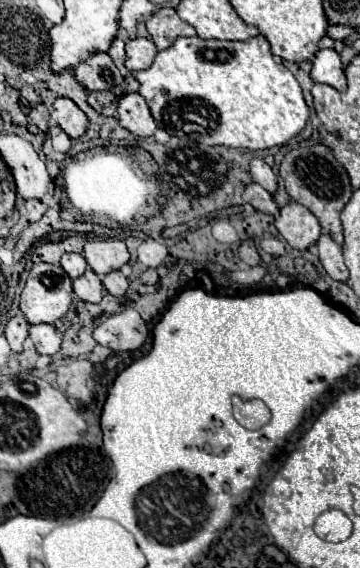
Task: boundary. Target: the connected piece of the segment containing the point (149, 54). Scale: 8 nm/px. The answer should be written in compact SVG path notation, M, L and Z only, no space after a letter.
M136 37L126 41L126 67L130 71L144 71L154 63L158 49L150 39Z

